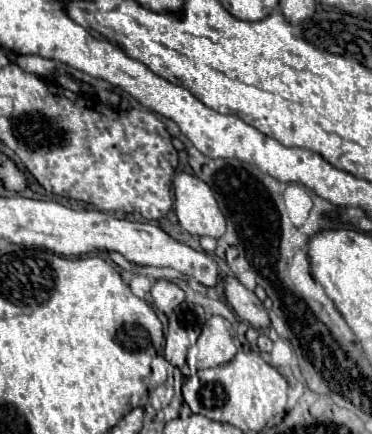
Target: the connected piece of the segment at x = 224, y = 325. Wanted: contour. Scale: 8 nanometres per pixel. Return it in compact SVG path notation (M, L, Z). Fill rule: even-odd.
M210 317L197 343L189 348L186 361L192 373L228 363L236 355L236 345L230 335L232 325L224 317Z

